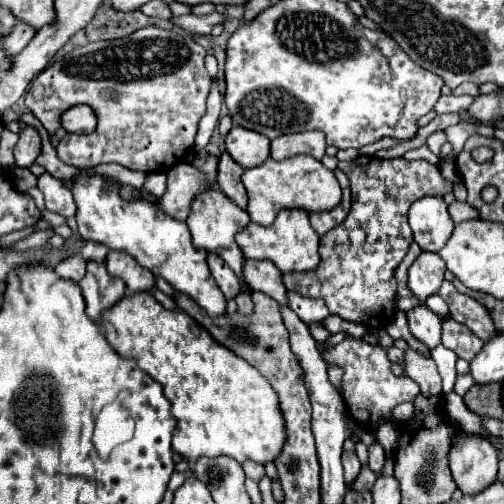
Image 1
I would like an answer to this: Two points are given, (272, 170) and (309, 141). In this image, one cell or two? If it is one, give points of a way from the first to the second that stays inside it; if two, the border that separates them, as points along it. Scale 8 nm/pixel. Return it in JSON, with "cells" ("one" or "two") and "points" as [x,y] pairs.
{"cells":"two","points":[[270,157],[273,158],[273,160],[281,161],[286,160],[287,158],[292,158],[293,156],[309,155],[321,161]]}

